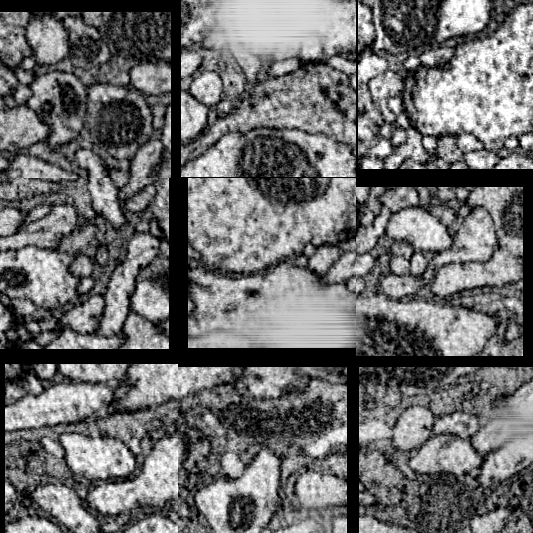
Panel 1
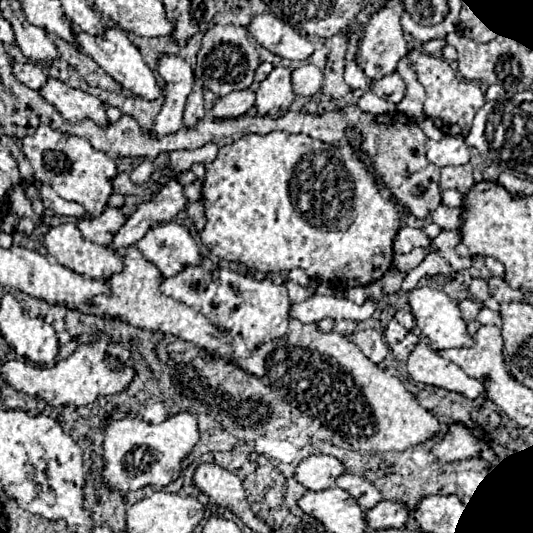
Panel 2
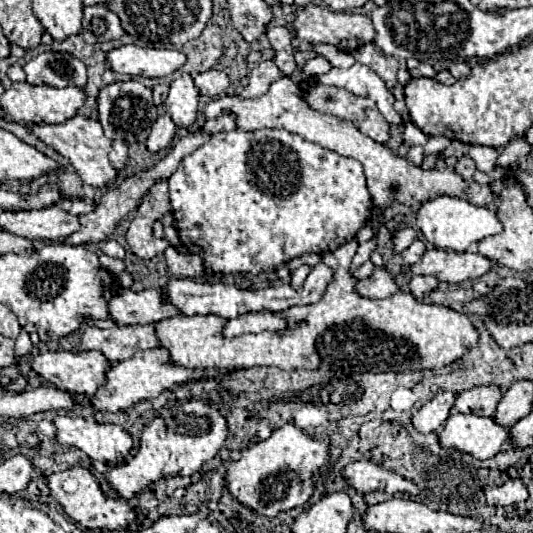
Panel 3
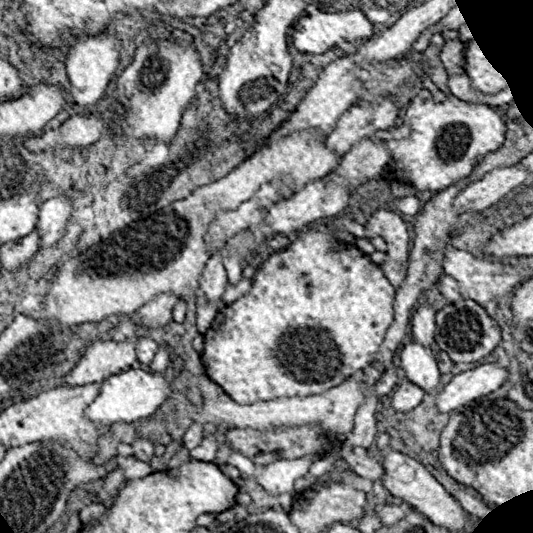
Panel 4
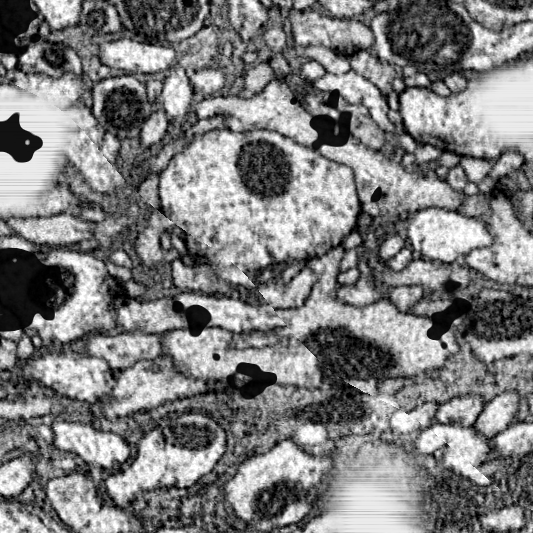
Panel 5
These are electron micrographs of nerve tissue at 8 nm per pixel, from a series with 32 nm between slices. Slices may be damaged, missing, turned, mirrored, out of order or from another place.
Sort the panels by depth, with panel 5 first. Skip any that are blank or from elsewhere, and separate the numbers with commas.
5, 3, 4, 2, 1

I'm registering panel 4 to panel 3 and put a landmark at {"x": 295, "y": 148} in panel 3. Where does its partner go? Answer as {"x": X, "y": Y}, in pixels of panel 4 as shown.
{"x": 301, "y": 384}

